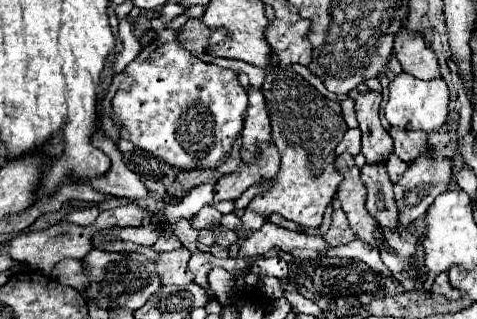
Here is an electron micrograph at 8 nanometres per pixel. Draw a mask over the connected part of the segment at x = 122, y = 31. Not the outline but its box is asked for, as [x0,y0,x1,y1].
[113,16,141,74]

